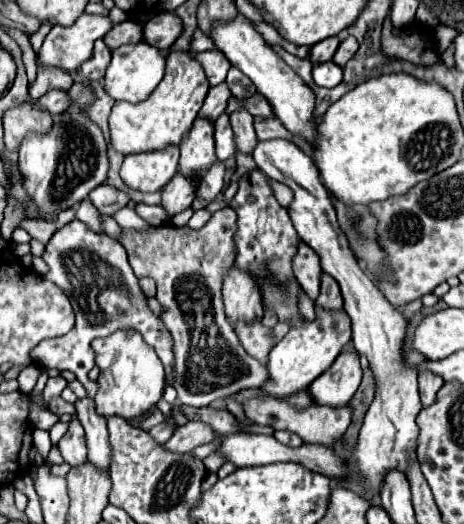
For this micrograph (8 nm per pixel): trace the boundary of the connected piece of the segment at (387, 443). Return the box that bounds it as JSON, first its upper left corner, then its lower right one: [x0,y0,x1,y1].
[253,138,421,498]

